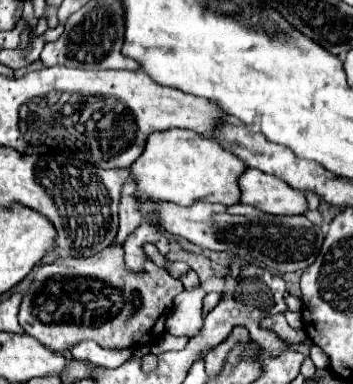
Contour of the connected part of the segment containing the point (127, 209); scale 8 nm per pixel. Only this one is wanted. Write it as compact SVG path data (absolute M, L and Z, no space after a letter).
M124 193L122 201L120 201L120 229L118 229L118 237L116 243L126 241L126 237L142 223L142 213L138 207L138 193Z

